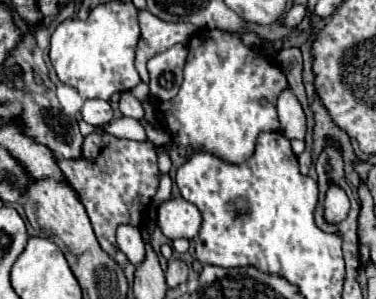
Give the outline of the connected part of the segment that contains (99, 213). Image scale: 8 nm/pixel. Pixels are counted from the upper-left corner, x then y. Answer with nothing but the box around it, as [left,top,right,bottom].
[58,134,158,256]

